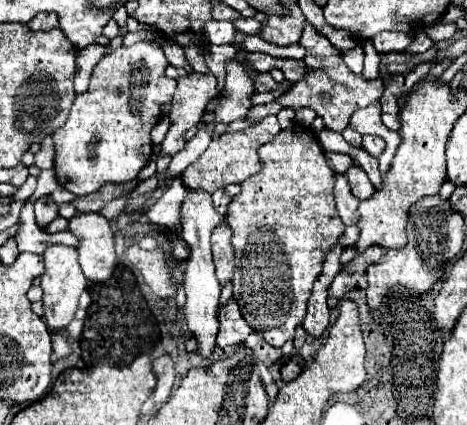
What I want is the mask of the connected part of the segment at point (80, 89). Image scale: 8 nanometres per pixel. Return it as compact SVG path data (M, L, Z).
M90 44L76 54L76 94L84 94L88 88L88 80L92 74L92 68L98 64L98 60L104 56L106 46Z

